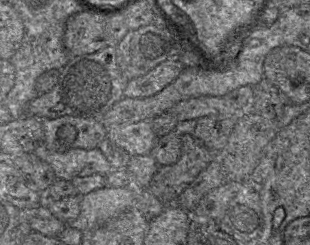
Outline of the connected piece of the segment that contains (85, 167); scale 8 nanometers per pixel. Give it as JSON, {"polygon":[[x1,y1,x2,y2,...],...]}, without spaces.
{"polygon":[[41,143,32,152,52,167,56,179,72,181,76,177,93,174,106,176,112,170,99,148,73,148,58,152]]}

